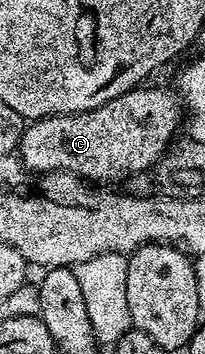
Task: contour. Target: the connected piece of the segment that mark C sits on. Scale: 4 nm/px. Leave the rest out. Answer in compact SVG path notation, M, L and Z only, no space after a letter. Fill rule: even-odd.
M139 86L133 88L131 92L125 92L120 94L116 98L112 98L104 106L99 108L93 108L87 112L73 112L67 116L46 116L42 120L36 120L27 123L22 130L22 139L18 142L16 149L17 155L22 161L23 168L36 173L44 172L70 172L73 176L80 176L87 182L93 182L99 186L113 185L113 180L119 180L119 182L125 181L127 178L135 176L137 172L143 172L145 168L150 168L153 164L160 159L163 154L166 153L166 149L170 147L172 141L179 135L178 123L183 123L184 120L184 105L180 99L177 91L171 90L169 92L166 88L146 88L147 86Z

